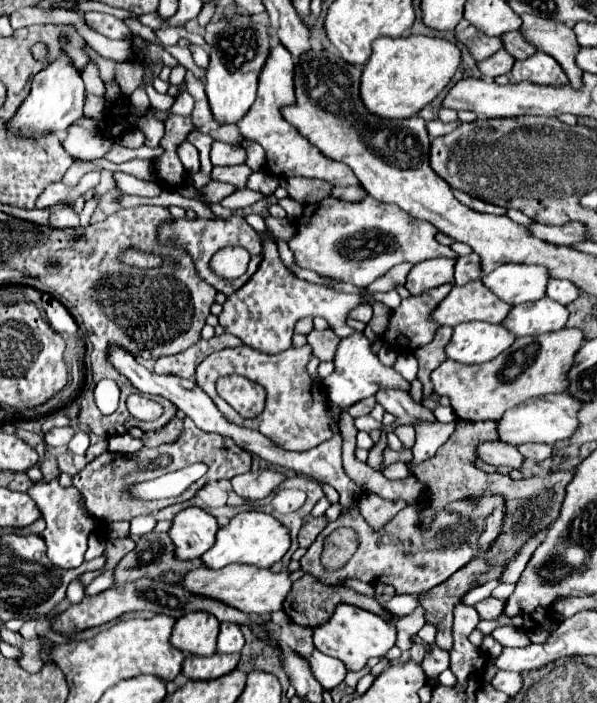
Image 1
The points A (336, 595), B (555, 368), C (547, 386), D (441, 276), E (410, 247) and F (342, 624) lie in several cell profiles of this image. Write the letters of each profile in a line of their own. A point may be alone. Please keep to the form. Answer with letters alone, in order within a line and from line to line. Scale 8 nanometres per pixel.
A
B C
D
E
F

